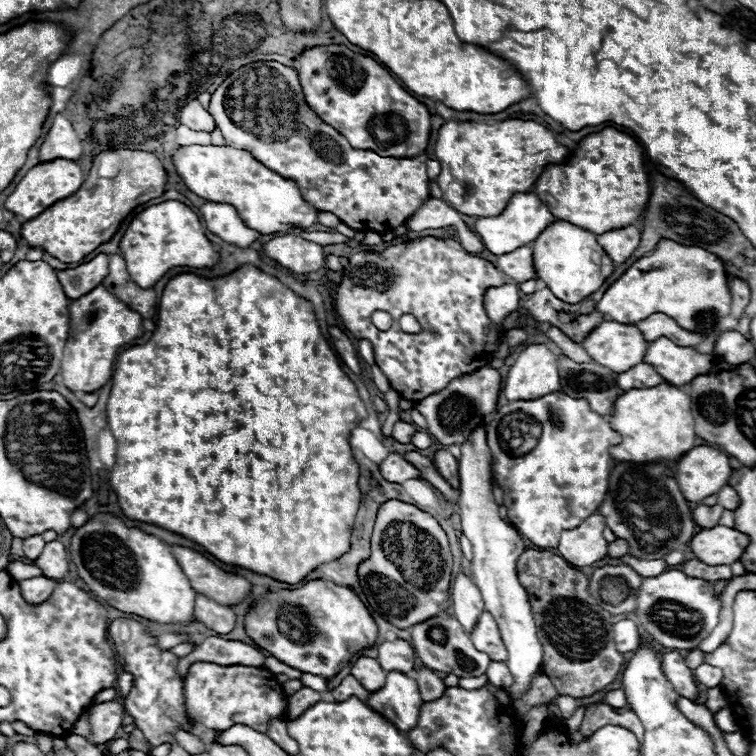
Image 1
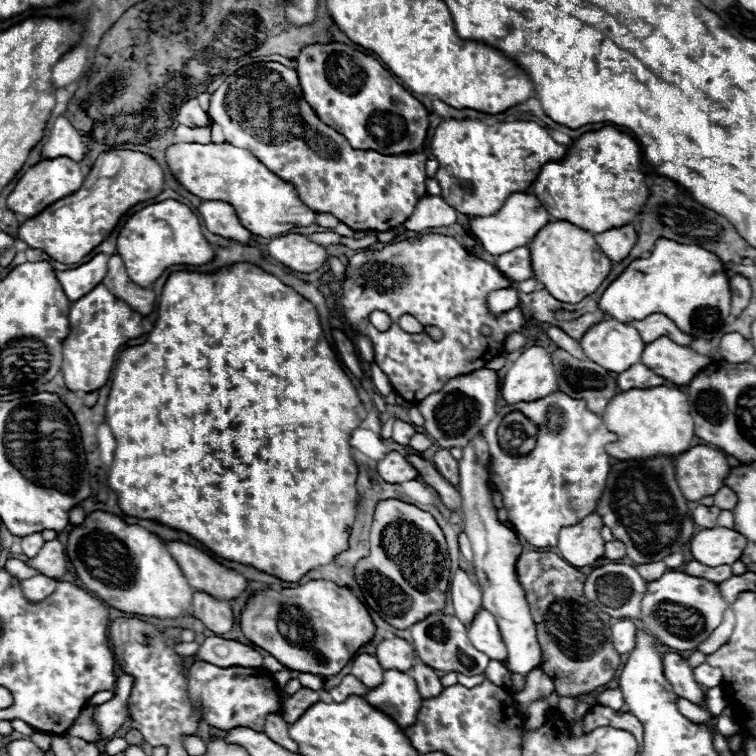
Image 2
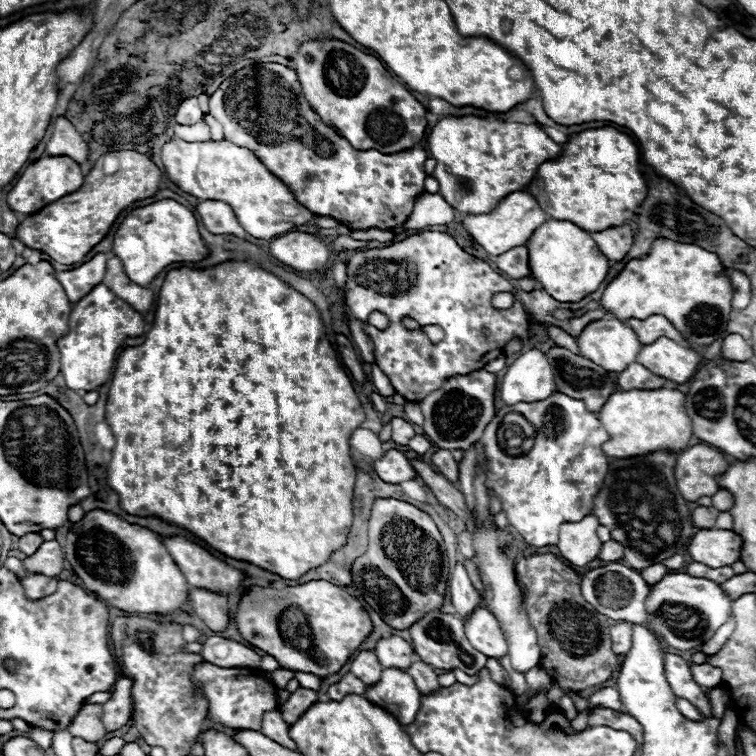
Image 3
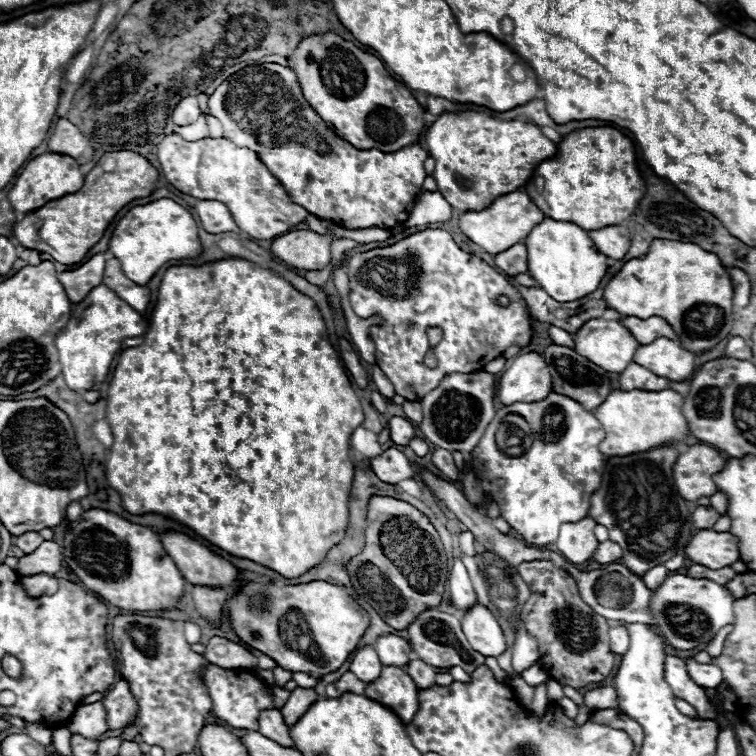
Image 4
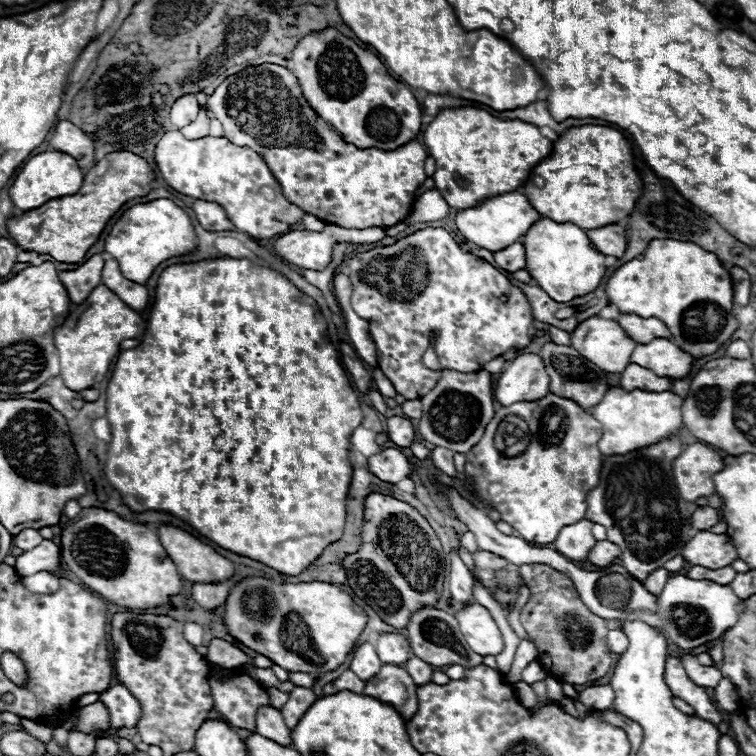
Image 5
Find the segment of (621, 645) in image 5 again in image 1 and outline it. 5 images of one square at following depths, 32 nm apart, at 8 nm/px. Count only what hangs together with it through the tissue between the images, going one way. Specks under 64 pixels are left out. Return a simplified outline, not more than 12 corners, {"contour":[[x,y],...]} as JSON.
{"contour":[[632,620],[614,624],[620,654],[638,648],[638,628]]}

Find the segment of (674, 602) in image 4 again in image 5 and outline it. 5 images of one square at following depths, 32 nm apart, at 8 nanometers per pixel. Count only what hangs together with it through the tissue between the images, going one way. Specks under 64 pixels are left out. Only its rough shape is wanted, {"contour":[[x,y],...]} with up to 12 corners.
{"contour":[[668,578],[662,632],[690,650],[732,628],[742,600],[710,580]]}

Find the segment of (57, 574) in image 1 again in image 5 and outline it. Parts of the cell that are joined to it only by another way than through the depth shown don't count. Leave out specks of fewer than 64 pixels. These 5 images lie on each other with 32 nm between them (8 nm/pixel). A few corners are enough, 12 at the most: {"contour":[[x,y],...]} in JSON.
{"contour":[[52,540],[16,556],[16,572],[56,572],[60,548]]}

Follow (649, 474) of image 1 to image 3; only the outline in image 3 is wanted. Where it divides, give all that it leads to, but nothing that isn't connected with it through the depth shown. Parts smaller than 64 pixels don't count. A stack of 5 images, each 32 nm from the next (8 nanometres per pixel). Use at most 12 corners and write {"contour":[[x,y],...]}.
{"contour":[[676,452],[610,458],[592,516],[636,572],[694,536]]}

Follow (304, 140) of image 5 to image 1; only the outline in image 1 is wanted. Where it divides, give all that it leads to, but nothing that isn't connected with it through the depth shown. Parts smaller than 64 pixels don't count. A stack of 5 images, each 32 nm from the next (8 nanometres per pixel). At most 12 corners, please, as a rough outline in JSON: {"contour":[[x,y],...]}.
{"contour":[[252,62],[212,94],[228,146],[354,230],[430,196],[426,154],[352,148],[298,72]]}

